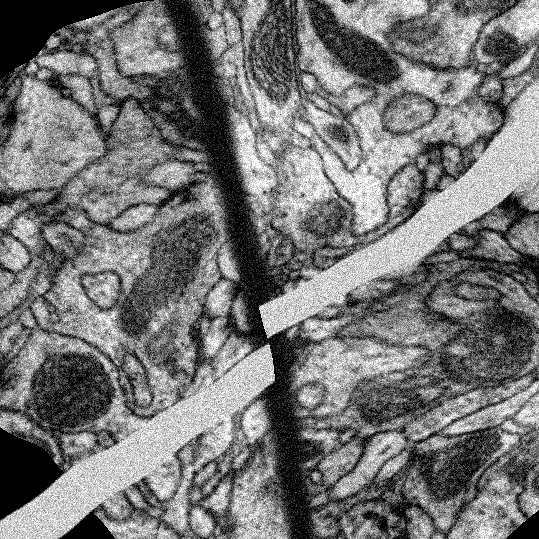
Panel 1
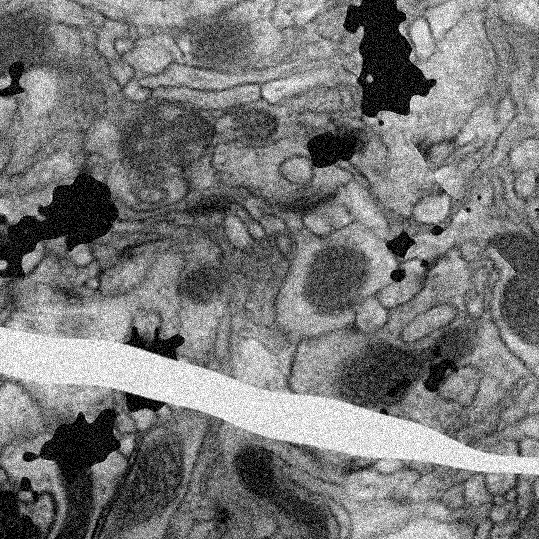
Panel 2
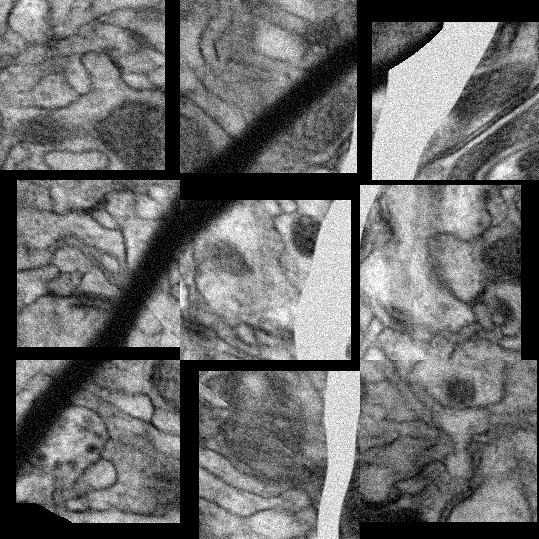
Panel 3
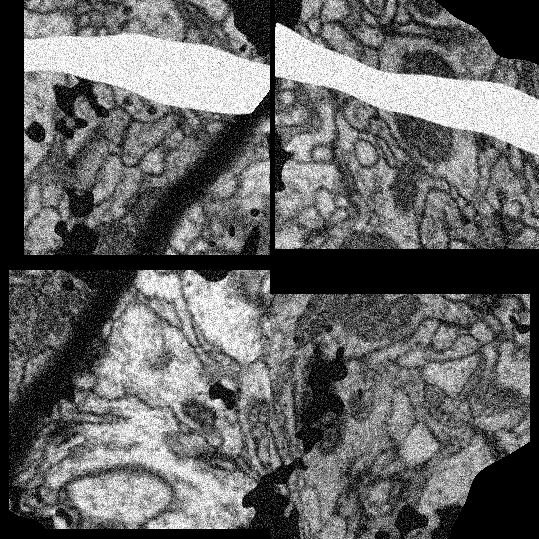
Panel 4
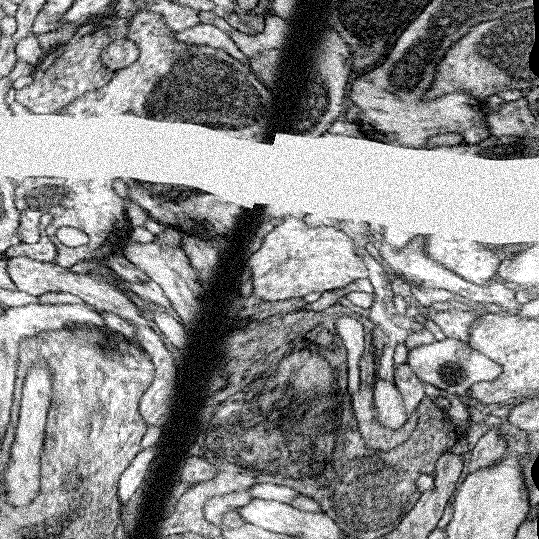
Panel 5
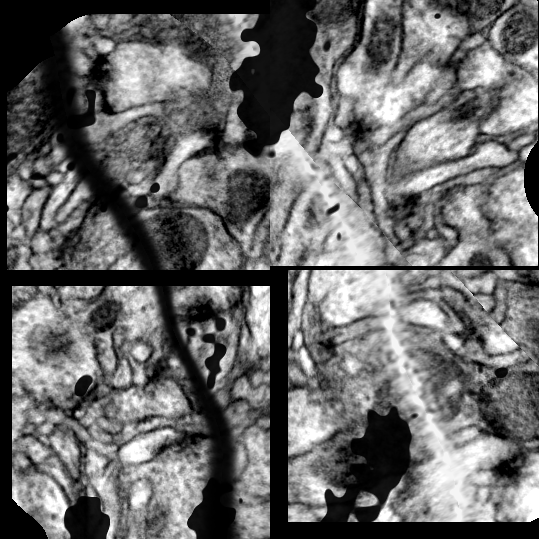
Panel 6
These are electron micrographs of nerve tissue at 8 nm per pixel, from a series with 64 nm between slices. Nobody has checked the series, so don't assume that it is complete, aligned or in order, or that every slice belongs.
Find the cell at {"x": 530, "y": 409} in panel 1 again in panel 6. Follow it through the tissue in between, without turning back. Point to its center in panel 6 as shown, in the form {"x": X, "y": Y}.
{"x": 490, "y": 450}

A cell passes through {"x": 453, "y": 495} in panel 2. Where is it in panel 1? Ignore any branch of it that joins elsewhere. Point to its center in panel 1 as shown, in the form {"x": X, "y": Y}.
{"x": 65, "y": 238}

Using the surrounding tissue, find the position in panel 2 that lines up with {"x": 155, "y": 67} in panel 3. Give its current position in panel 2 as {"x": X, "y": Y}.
{"x": 372, "y": 484}

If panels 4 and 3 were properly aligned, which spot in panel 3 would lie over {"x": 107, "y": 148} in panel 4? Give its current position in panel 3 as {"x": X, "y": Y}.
{"x": 152, "y": 456}

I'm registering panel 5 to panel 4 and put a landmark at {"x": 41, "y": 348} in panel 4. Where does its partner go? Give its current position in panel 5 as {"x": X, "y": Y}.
{"x": 370, "y": 453}

